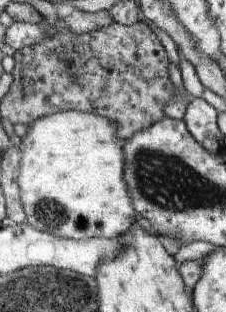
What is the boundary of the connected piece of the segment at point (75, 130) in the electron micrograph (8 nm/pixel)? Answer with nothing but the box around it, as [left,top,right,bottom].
[18,110,138,238]

